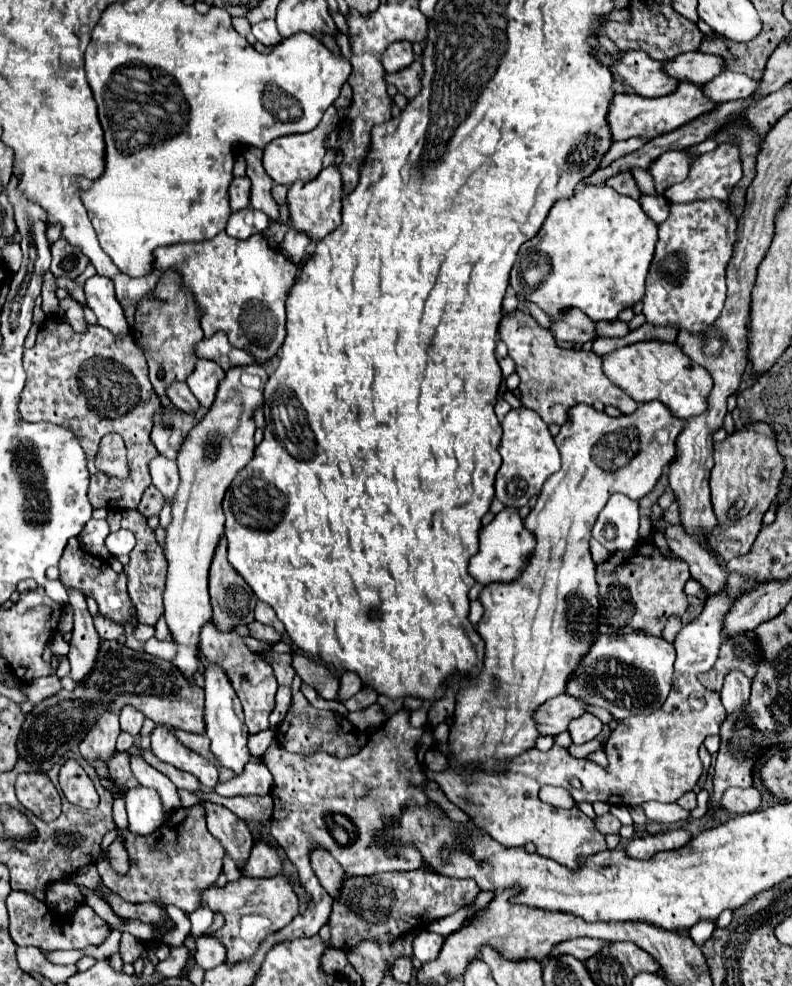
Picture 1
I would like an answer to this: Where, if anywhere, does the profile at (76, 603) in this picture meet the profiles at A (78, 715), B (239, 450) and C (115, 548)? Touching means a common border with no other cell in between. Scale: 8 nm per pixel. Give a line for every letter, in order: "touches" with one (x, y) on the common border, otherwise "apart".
A: touches (93, 665)
B: apart
C: apart

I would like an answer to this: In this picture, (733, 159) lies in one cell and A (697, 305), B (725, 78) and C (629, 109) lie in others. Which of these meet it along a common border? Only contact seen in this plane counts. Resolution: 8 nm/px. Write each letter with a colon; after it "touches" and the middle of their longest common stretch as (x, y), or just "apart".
A: touches (699, 199)
B: apart
C: apart

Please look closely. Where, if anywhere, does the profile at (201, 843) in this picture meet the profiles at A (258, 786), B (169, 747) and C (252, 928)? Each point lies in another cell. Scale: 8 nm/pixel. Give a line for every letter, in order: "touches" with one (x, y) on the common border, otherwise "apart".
A: apart
B: apart
C: touches (201, 891)

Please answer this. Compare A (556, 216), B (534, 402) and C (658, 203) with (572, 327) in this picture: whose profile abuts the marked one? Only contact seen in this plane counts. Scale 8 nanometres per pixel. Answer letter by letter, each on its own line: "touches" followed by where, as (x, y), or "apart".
A: touches (578, 309)
B: touches (561, 343)
C: apart

